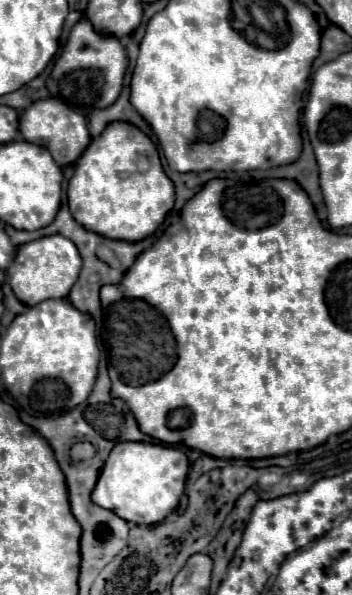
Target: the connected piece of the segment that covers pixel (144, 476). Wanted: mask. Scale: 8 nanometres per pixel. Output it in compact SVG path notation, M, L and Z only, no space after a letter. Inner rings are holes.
M148 442L116 443L116 449L112 449L100 473L96 489L92 491L92 501L114 511L124 521L138 525L160 523L172 509L176 509L180 495L184 493L188 469L188 457L175 446Z

